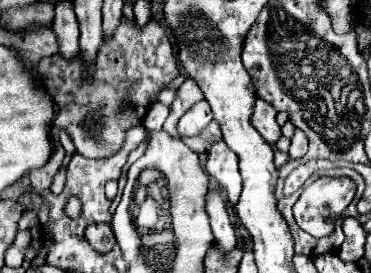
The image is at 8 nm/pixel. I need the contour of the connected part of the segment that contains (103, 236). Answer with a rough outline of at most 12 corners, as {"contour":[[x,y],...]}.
{"contour":[[92,223],[86,239],[94,249],[106,253],[114,245],[108,223]]}

